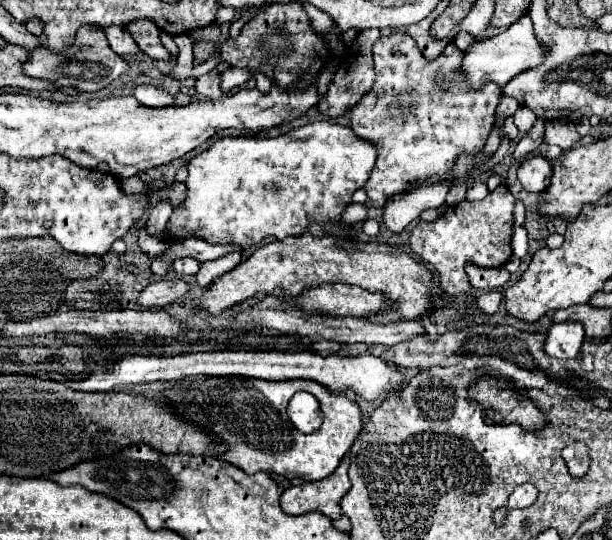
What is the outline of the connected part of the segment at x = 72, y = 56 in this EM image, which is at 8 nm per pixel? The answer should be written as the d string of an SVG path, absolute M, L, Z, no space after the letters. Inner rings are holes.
M81 26L69 50L65 50L63 54L57 54L47 48L37 48L29 52L29 58L25 60L23 68L25 68L25 74L29 74L29 78L47 80L55 88L75 88L79 92L97 92L105 88L109 82L113 82L117 76L121 76L129 68L129 64L109 48L109 42L103 30L97 30L95 26Z

